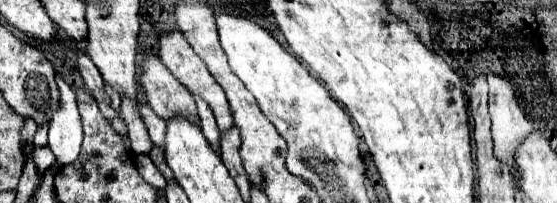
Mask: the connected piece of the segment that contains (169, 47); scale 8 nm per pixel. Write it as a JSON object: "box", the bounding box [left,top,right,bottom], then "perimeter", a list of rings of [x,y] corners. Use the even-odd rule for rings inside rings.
{"box":[159,31,233,131],"perimeter":[[[173,31],[173,33],[167,33],[159,39],[159,57],[163,61],[163,65],[171,71],[171,75],[181,83],[185,85],[185,89],[191,93],[191,95],[197,95],[201,97],[203,101],[207,101],[207,105],[211,107],[215,119],[217,119],[217,127],[219,131],[229,131],[233,127],[233,117],[231,117],[231,109],[229,109],[229,103],[225,99],[225,93],[221,89],[221,85],[217,85],[217,81],[211,77],[211,73],[207,71],[207,67],[203,65],[203,61],[197,57],[197,53],[193,51],[193,47],[187,43],[187,39],[183,37],[181,31]]]}

